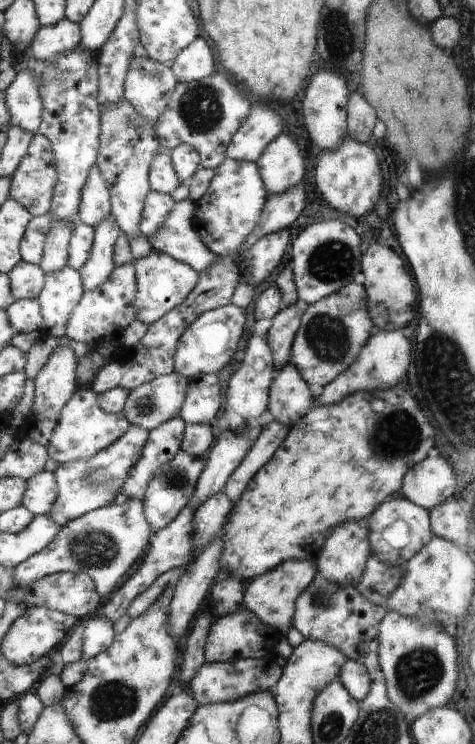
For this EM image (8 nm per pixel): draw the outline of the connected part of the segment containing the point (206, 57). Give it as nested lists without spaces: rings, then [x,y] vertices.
[[[196,38],[172,62],[171,69],[176,73],[178,83],[202,80],[216,70],[214,54],[204,38]]]

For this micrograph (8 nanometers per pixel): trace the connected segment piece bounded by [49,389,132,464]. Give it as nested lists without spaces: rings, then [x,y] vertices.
[[[79,389],[74,398],[66,405],[59,427],[50,442],[51,458],[66,464],[71,461],[92,460],[96,454],[111,448],[131,429],[127,415],[109,413],[100,404],[99,395],[94,390]]]

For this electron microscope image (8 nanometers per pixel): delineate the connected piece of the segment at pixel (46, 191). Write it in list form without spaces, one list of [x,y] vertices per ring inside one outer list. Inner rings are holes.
[[[38,133],[13,178],[11,198],[22,202],[35,216],[50,215],[54,206],[56,187],[59,185],[59,167],[55,147],[50,138]]]

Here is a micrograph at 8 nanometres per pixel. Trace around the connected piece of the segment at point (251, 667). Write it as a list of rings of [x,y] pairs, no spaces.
[[[266,659],[231,660],[230,662],[205,662],[196,672],[188,686],[188,690],[196,699],[199,707],[207,704],[228,704],[236,702],[257,690],[270,690],[278,684],[283,674],[282,661],[275,664]]]

